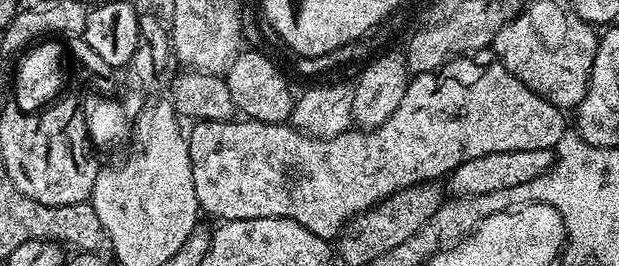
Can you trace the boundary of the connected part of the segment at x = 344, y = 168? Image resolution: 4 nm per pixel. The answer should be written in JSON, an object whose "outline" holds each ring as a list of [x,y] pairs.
{"outline":[[[463,57],[453,59],[451,63],[445,63],[441,72],[426,71],[422,75],[414,75],[406,84],[404,101],[396,105],[396,113],[388,117],[379,127],[373,129],[351,129],[331,139],[312,139],[309,135],[302,134],[289,122],[284,123],[261,123],[255,119],[243,118],[239,121],[227,121],[224,123],[212,123],[209,121],[198,121],[189,128],[188,142],[190,144],[190,160],[192,161],[192,181],[196,189],[198,205],[203,216],[211,215],[214,221],[225,221],[228,219],[259,219],[260,217],[280,217],[291,219],[304,229],[316,233],[316,237],[327,241],[333,240],[344,224],[353,219],[354,216],[362,214],[370,207],[375,207],[382,199],[387,199],[397,191],[403,191],[406,187],[415,187],[417,183],[428,183],[438,181],[449,176],[451,171],[456,170],[464,161],[476,157],[488,157],[488,153],[512,153],[522,149],[544,149],[545,151],[557,148],[562,140],[562,134],[568,129],[568,123],[564,116],[563,108],[552,105],[544,97],[537,95],[528,85],[524,85],[516,76],[510,75],[508,69],[497,61],[481,63],[478,57]]]}

